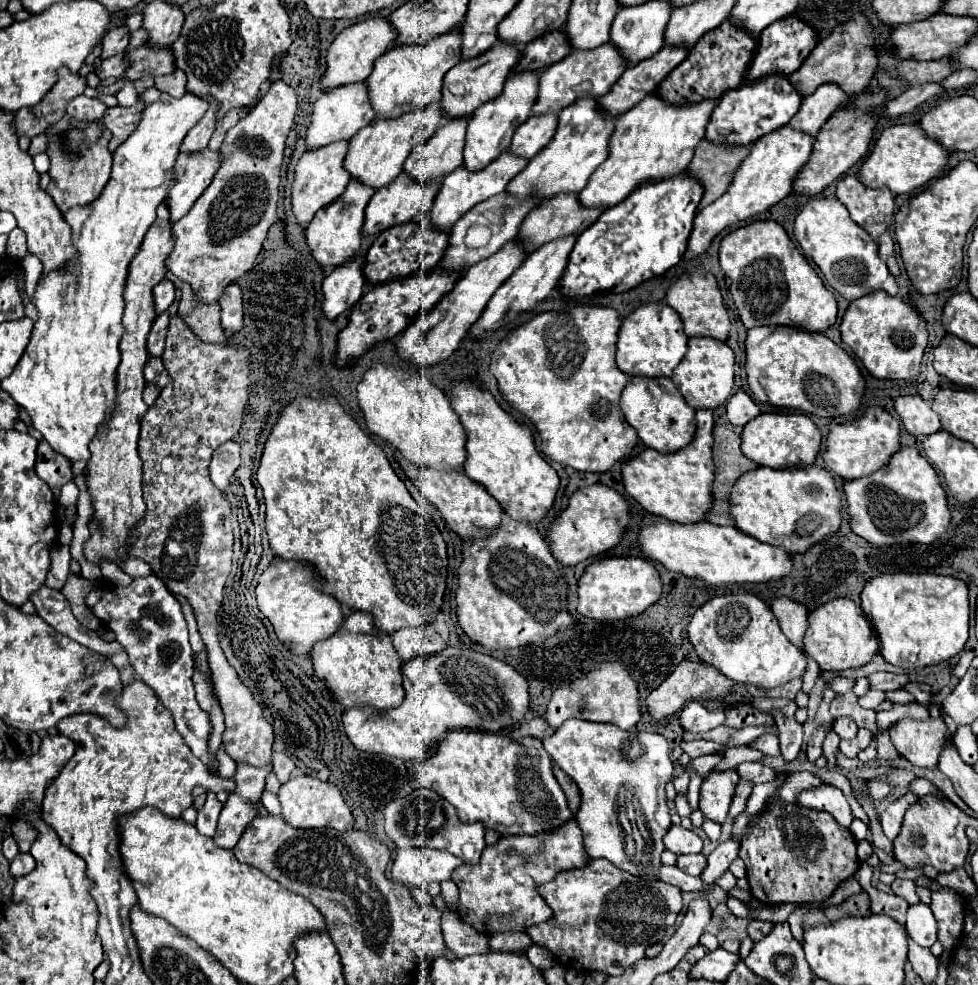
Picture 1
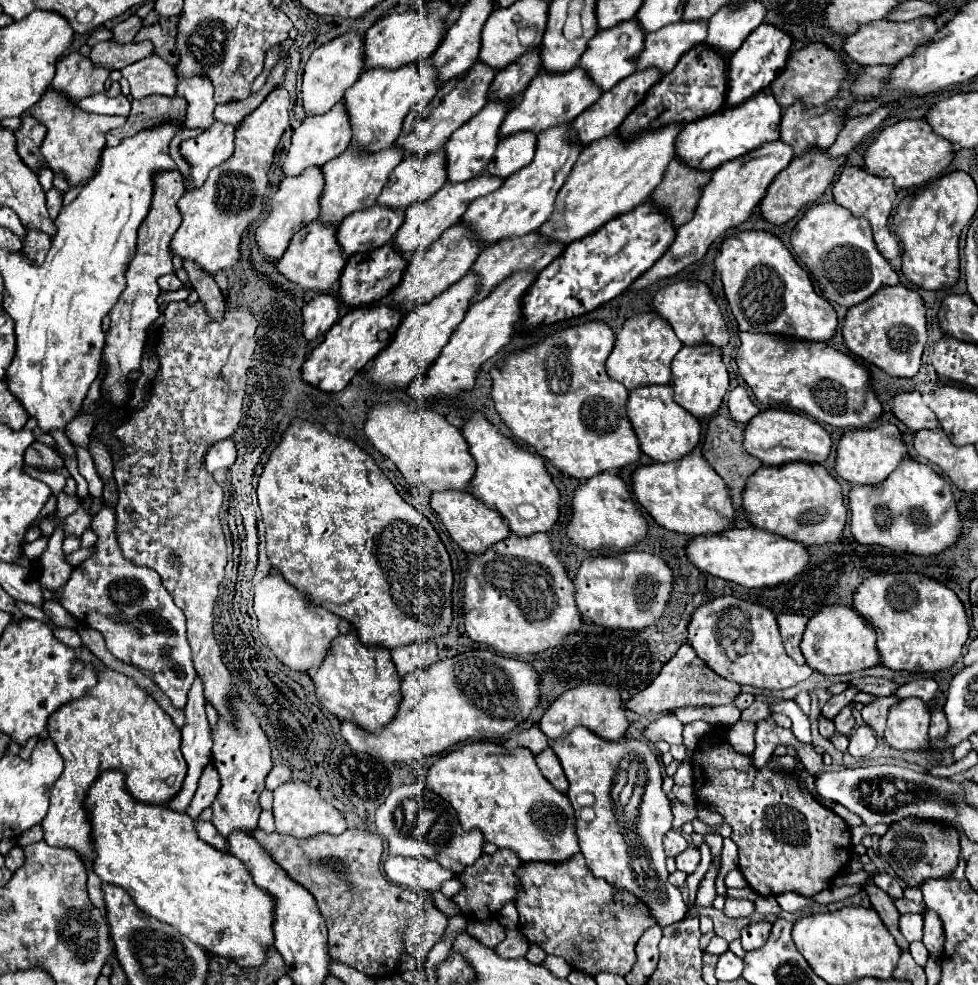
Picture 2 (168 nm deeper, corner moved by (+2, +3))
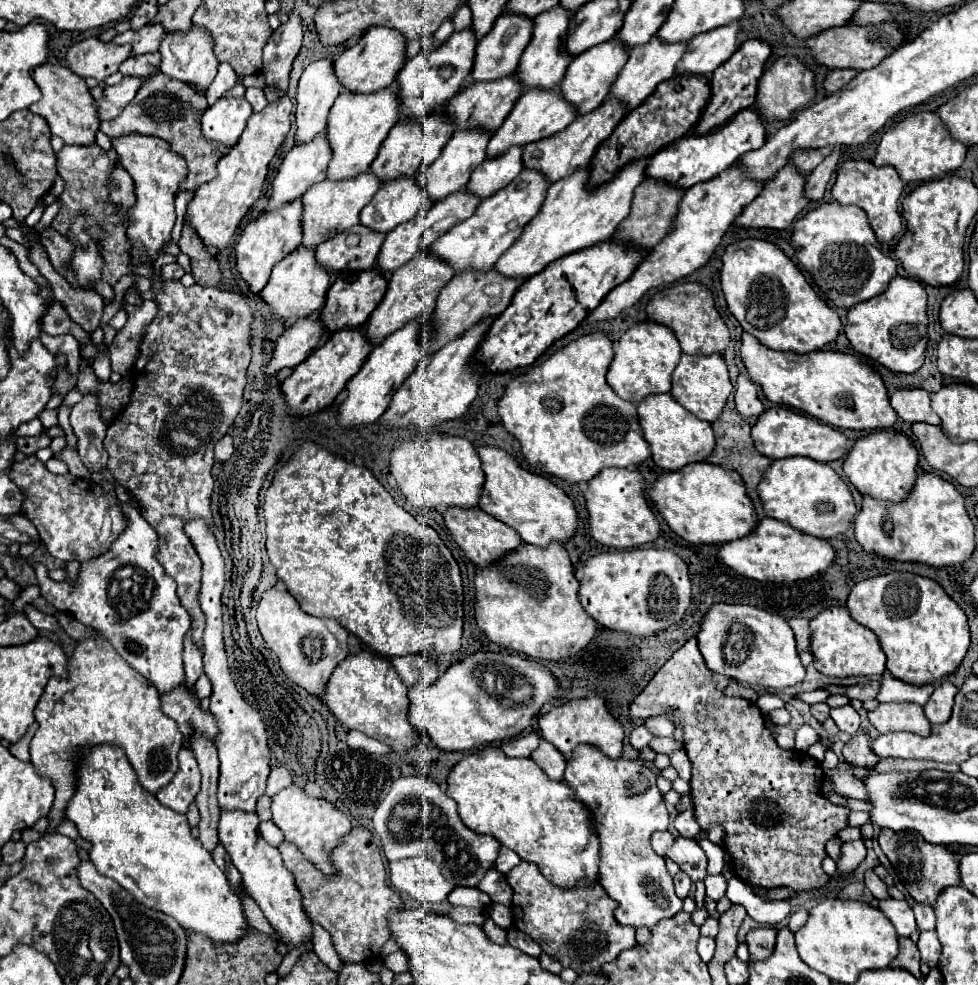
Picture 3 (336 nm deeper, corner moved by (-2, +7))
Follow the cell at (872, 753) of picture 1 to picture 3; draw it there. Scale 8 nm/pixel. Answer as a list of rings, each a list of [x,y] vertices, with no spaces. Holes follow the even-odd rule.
[[[858,732],[844,746],[844,758],[850,766],[866,766],[872,768],[880,758],[872,752],[872,740],[868,732]]]

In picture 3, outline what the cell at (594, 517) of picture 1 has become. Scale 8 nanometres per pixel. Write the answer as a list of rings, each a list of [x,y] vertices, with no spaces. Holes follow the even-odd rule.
[[[604,468],[604,472],[600,472],[588,482],[584,498],[590,516],[588,518],[590,534],[596,542],[614,550],[626,550],[648,544],[658,538],[660,526],[644,498],[644,480],[636,470]]]

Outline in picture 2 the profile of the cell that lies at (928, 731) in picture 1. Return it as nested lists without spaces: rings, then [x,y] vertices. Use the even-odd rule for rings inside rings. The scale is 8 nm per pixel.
[[[906,698],[888,710],[884,738],[896,750],[926,750],[930,712],[918,698]]]

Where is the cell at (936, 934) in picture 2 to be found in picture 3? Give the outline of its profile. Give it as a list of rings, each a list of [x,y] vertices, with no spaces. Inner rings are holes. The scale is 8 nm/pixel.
[[[924,930],[924,932],[920,932],[918,950],[920,950],[920,954],[922,954],[922,960],[924,960],[930,968],[936,968],[938,958],[940,958],[940,940],[938,940],[938,936],[936,936],[936,930]]]

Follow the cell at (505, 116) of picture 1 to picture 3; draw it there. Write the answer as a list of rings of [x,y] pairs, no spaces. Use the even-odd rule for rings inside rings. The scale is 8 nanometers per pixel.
[[[454,132],[452,134],[452,138],[448,140],[448,144],[442,150],[442,154],[438,156],[438,160],[434,160],[430,166],[420,170],[420,176],[418,176],[420,186],[426,190],[426,194],[432,202],[466,188],[474,168],[488,158],[488,154],[486,154],[488,140],[490,140],[488,132]]]

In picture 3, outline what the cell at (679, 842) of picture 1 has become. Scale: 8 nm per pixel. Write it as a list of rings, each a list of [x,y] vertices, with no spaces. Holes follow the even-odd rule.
[[[664,830],[664,832],[654,832],[654,834],[652,834],[652,848],[654,848],[656,852],[660,852],[660,856],[666,856],[666,852],[668,852],[668,848],[674,844],[674,840],[676,840],[676,836],[674,836],[672,832],[668,832],[668,830]]]

